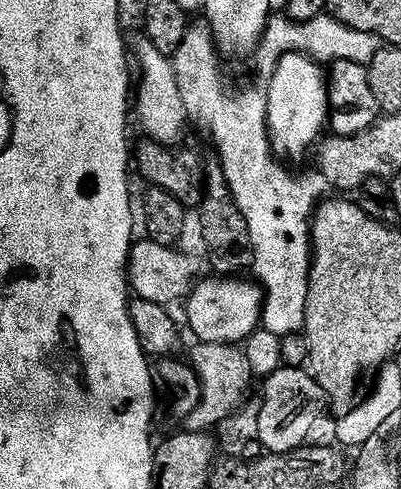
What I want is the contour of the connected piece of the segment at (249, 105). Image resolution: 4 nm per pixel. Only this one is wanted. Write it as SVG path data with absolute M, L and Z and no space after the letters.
M199 22L199 24L191 23L186 29L184 40L180 42L180 46L174 52L172 59L174 62L176 82L180 86L180 98L184 98L184 110L186 111L189 123L191 125L199 124L199 126L202 127L208 135L210 135L211 142L218 147L216 156L217 159L222 161L224 178L228 178L228 186L232 190L232 198L236 198L236 206L240 206L240 214L244 214L244 222L248 222L250 250L254 253L252 272L255 272L255 274L258 275L256 280L265 297L262 304L261 327L266 328L272 334L276 334L281 337L299 335L299 333L301 333L306 327L306 311L308 310L308 286L310 285L310 265L312 263L312 221L320 201L331 191L328 178L324 178L324 174L317 170L302 172L299 176L293 176L293 174L285 168L287 165L279 159L274 148L270 144L270 129L266 127L266 102L268 99L267 89L265 87L263 89L238 88L233 92L233 90L226 85L226 76L222 73L222 63L224 63L224 60L218 51L218 45L214 43L214 36L210 33L209 24L205 22Z

